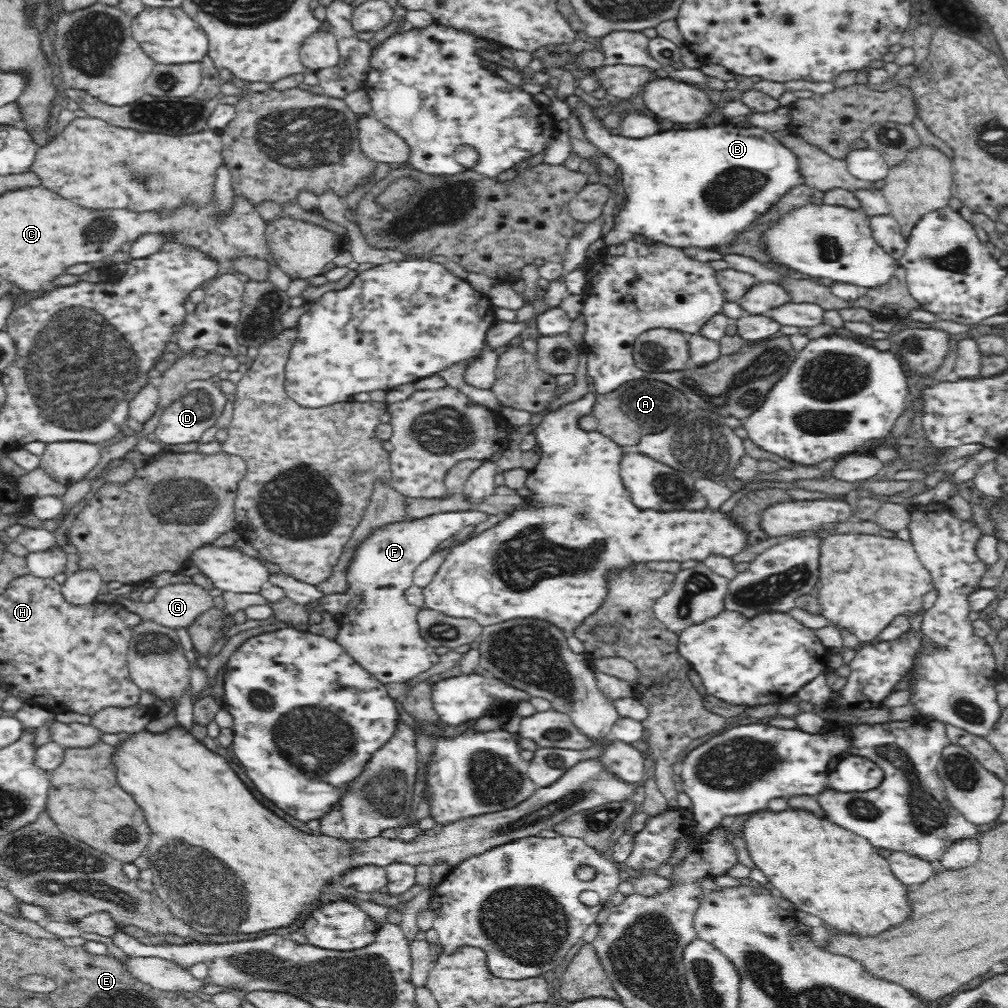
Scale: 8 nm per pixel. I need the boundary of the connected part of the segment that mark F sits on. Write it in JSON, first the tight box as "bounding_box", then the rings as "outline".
{"bounding_box":[319,508,484,683],"outline":[[[472,508],[452,510],[378,529],[357,547],[347,574],[348,590],[344,594],[324,595],[319,608],[340,618],[341,626],[367,627],[367,632],[338,631],[335,641],[379,683],[409,681],[438,664],[440,655],[418,633],[416,612],[419,608],[406,603],[402,592],[413,584],[413,571],[433,554],[436,545],[464,526],[476,525],[484,517]]]}

